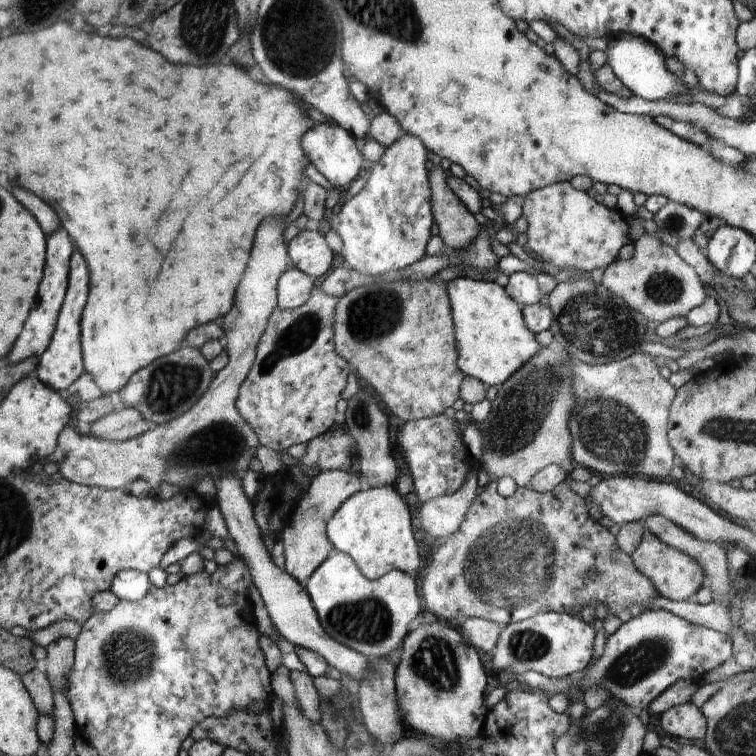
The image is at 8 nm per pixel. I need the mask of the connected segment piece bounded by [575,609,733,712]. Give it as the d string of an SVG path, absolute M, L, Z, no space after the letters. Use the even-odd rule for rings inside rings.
M645 610L639 617L622 623L606 639L602 656L582 674L576 684L584 691L596 685L612 697L624 701L635 712L648 709L649 704L680 679L701 682L703 676L732 660L733 642L726 633L692 624L667 610Z

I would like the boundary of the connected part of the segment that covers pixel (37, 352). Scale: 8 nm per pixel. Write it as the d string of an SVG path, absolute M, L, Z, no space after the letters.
M57 230L47 238L48 270L44 270L44 286L40 286L40 302L36 302L36 310L32 310L32 318L28 319L28 326L23 326L24 334L20 333L20 342L16 343L16 350L7 355L10 363L26 361L27 358L40 358L46 352L55 331L55 324L68 288L70 288L70 256L72 256L72 242L66 230Z

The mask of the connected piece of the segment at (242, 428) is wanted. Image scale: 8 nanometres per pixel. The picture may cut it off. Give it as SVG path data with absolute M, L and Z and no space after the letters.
M286 217L272 218L272 222L264 222L264 226L260 226L260 230L256 232L250 262L248 262L248 268L243 274L240 286L236 287L233 307L220 318L223 328L222 341L229 356L228 364L214 375L211 385L204 391L198 402L190 410L169 423L158 425L154 430L146 431L140 437L127 441L107 441L91 437L88 434L81 434L80 446L67 451L66 458L59 463L59 474L67 476L69 480L78 484L103 489L124 490L124 488L130 487L134 480L140 478L140 480L148 482L150 488L168 482L174 486L185 486L189 490L192 489L193 480L196 477L210 475L214 480L217 480L224 472L238 473L239 476L242 476L248 470L252 464L251 460L260 446L260 441L252 427L248 426L247 420L244 420L238 412L235 402L239 395L240 385L253 365L256 347L264 334L269 316L277 307L277 282L280 275L287 269L288 263L291 262L283 239L284 231L287 228Z

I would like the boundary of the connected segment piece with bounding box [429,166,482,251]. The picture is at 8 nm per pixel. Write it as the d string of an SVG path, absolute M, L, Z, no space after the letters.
M430 166L429 183L433 217L439 226L439 237L446 247L467 249L482 229L474 214L447 185L448 173L442 167Z

